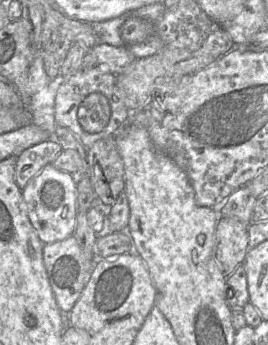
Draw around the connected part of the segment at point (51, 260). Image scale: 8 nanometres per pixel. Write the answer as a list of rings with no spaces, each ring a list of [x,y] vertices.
[[[73,234],[64,240],[44,244],[43,262],[58,306],[64,314],[69,314],[91,277],[94,263],[85,258]]]

